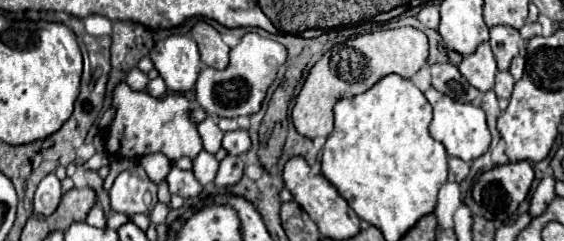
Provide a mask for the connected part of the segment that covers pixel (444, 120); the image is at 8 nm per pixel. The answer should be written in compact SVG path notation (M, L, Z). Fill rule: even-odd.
M428 87L424 91L424 95L434 109L430 135L432 135L432 139L440 141L446 147L448 155L460 157L464 161L472 161L472 159L480 157L482 153L486 153L486 149L490 145L490 131L486 127L486 115L480 107L476 107L472 103L458 103L458 101L450 99L448 95L436 91L434 87Z

